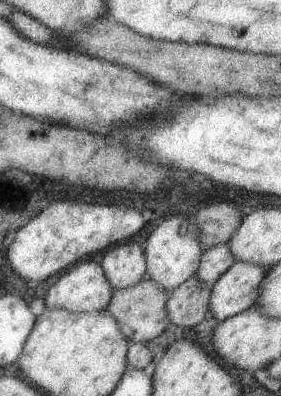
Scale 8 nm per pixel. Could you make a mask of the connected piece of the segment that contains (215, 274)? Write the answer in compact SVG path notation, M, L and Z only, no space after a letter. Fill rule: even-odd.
M220 244L203 252L195 277L214 285L236 262L230 246Z

